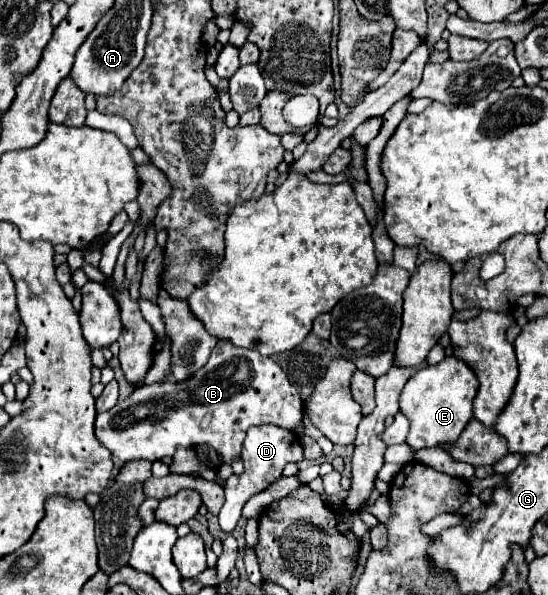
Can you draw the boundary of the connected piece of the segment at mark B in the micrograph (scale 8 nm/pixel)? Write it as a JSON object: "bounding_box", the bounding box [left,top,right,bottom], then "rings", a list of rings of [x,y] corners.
{"bounding_box":[94,342,302,464],"rings":[[[218,342],[206,366],[192,378],[178,384],[138,386],[128,400],[98,414],[94,434],[98,442],[122,462],[156,462],[164,456],[172,456],[176,446],[208,444],[224,456],[226,464],[230,464],[240,456],[248,428],[274,424],[292,430],[302,420],[302,398],[274,360],[260,356],[256,350]]]}

